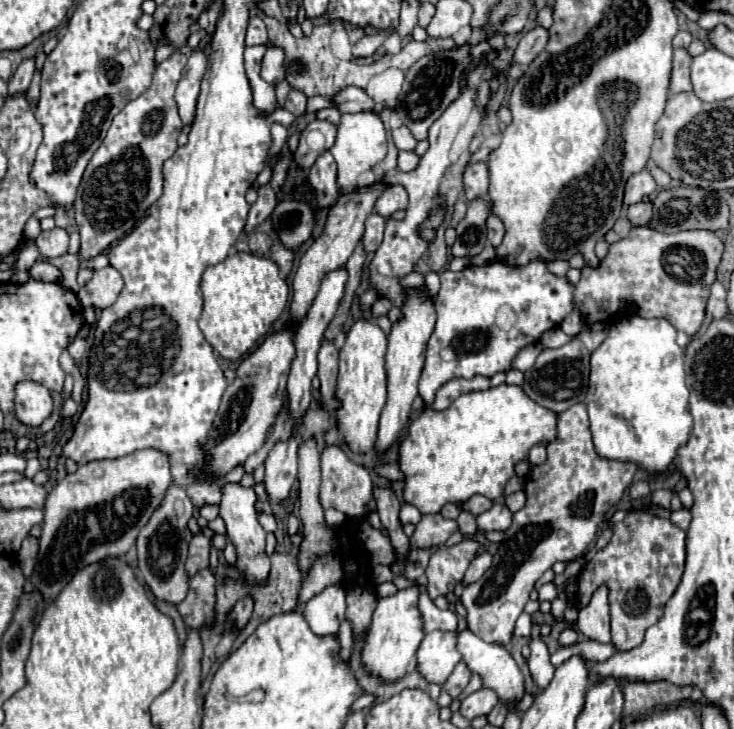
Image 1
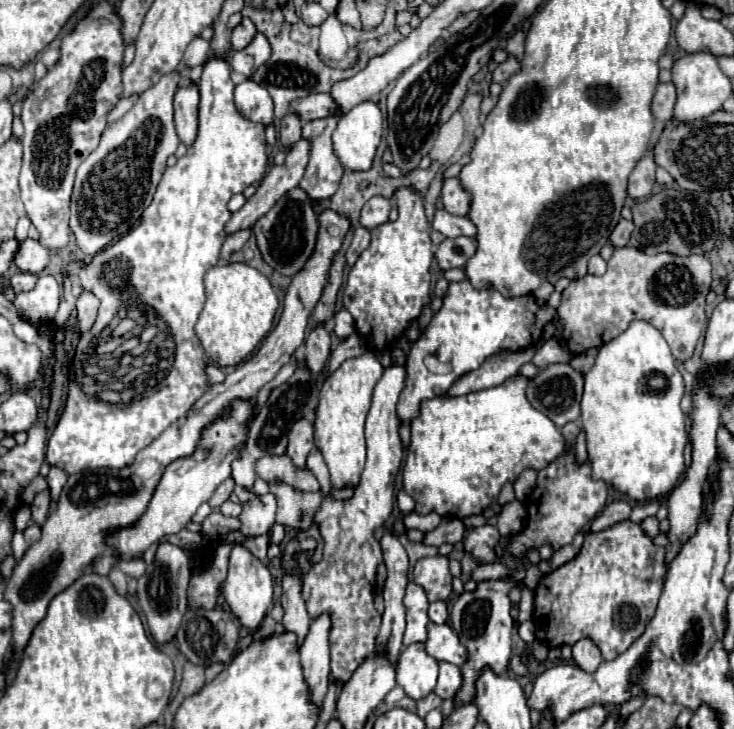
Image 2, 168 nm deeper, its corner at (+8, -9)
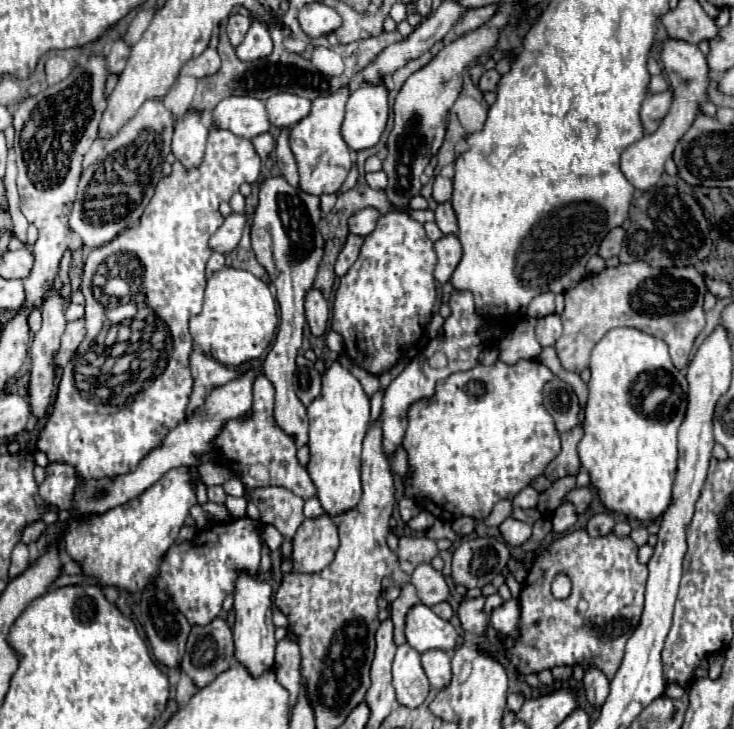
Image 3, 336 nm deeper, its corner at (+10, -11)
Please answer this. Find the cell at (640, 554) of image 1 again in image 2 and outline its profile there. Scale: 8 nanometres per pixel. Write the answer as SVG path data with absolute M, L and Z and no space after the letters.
M624 520L602 532L584 532L584 544L578 556L558 570L544 574L534 590L532 620L536 626L536 640L546 642L548 648L562 648L564 644L574 646L576 642L580 642L580 638L590 638L600 648L602 658L612 660L626 652L630 644L644 634L648 622L656 612L664 578L664 548L654 546L638 524Z

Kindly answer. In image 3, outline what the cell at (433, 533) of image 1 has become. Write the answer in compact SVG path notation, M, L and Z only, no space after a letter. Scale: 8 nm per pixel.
M462 516L462 518L458 518L456 522L452 522L452 530L454 530L458 536L464 538L464 536L470 536L470 534L472 534L474 524L476 524L476 520L470 520L470 518Z

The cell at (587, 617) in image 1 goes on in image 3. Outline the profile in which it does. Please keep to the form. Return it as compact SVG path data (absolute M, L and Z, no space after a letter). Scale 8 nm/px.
M588 666L584 672L584 688L586 688L586 696L590 700L592 706L602 706L606 696L608 696L608 678L604 676L602 670Z

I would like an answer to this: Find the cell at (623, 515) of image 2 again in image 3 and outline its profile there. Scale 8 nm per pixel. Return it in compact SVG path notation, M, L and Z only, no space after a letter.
M602 512L602 514L596 514L596 516L592 516L592 518L588 520L586 530L590 532L590 536L604 536L604 534L612 532L614 524L616 524L616 522L614 522L614 516L608 514L608 512Z

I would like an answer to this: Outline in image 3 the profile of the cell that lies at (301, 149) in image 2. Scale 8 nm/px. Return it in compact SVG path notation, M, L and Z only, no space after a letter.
M230 214L224 220L224 224L216 230L216 234L210 238L210 248L222 254L232 252L238 246L242 230L248 224L248 220L250 220L250 214Z

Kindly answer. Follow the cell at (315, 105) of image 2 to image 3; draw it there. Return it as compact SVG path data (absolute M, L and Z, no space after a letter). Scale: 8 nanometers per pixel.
M284 92L278 96L270 96L270 100L266 100L266 108L270 112L270 122L274 126L292 128L294 124L298 124L302 118L310 114L312 102L302 96Z

